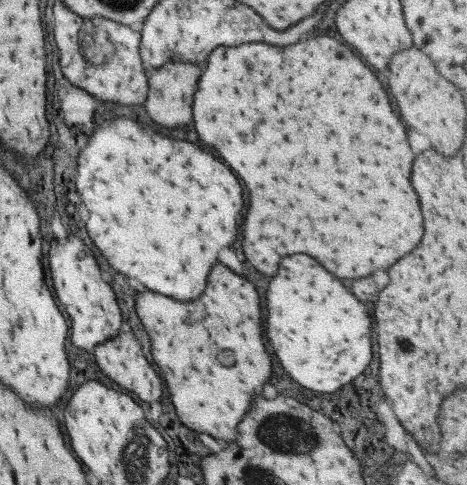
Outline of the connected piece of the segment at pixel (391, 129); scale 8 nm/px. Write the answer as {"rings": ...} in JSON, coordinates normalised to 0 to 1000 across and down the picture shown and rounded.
{"rings":[[[685,74],[668,82],[638,87],[630,95],[574,95],[557,87],[535,87],[518,95],[471,95],[445,115],[445,132],[437,153],[424,165],[424,186],[415,198],[415,256],[424,280],[467,305],[467,318],[480,326],[480,334],[505,351],[522,384],[531,388],[535,421],[531,421],[531,445],[522,449],[522,503],[518,520],[540,540],[548,557],[561,565],[591,565],[595,544],[608,528],[621,524],[664,524],[698,557],[728,573],[775,573],[792,569],[809,553],[831,553],[857,532],[865,532],[882,511],[895,507],[908,470],[904,470],[904,437],[895,404],[878,379],[878,346],[887,334],[887,313],[878,309],[869,264],[861,260],[857,243],[844,235],[831,194],[818,181],[818,169],[792,148],[792,140],[737,91],[707,74]]]}

